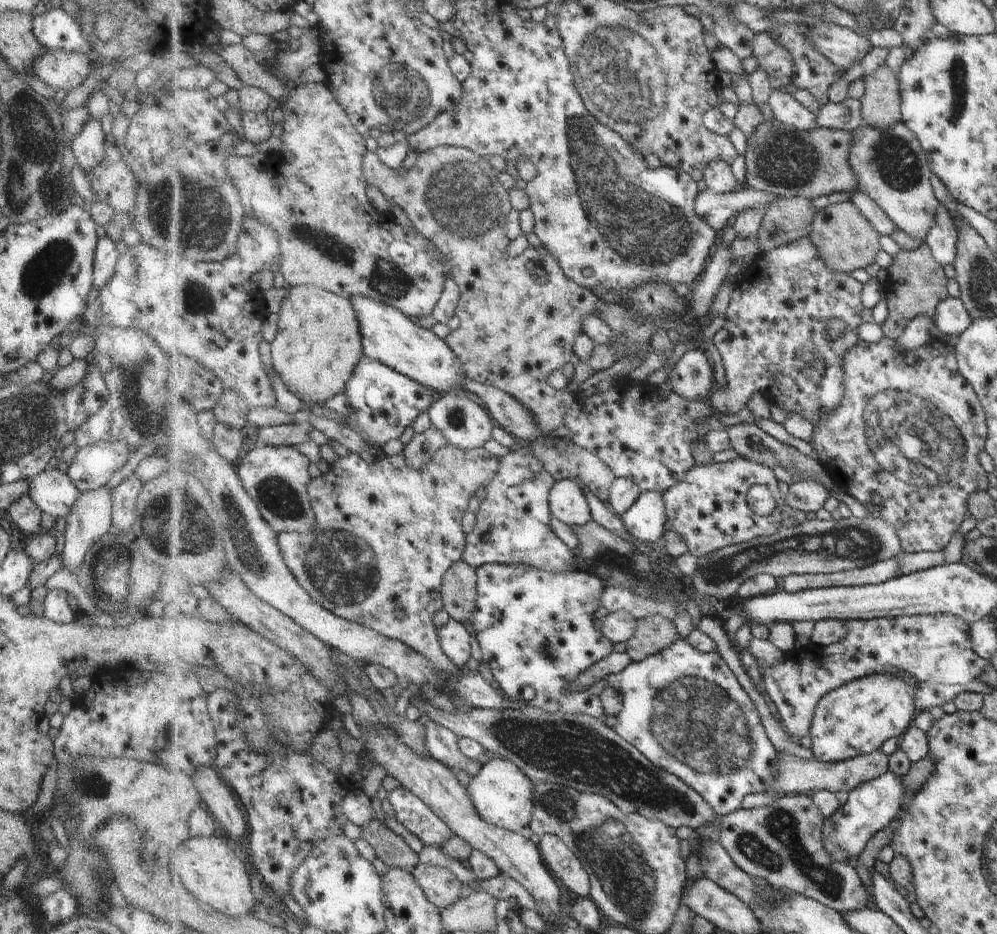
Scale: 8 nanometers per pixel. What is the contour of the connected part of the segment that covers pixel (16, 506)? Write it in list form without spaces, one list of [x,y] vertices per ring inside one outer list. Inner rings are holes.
[[[27,493],[17,497],[3,514],[5,518],[15,522],[24,536],[31,536],[31,534],[41,532],[40,520],[43,513]]]

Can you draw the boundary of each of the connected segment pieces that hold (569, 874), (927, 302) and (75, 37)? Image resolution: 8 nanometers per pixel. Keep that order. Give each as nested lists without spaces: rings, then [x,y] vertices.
[[[543,835],[536,842],[555,878],[573,894],[591,898],[591,876],[573,849],[557,835]]]
[[[923,244],[913,251],[901,251],[893,260],[892,265],[882,274],[883,292],[891,292],[891,322],[903,322],[905,304],[907,304],[906,320],[913,320],[917,315],[928,314],[936,322],[938,304],[950,297],[949,279],[943,265],[933,256],[932,248]]]
[[[51,8],[31,19],[31,30],[44,49],[88,52],[88,40],[81,24],[60,8]]]

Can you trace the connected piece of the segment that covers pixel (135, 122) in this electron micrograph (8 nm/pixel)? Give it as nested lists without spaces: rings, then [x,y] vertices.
[[[165,87],[157,89],[157,92],[149,93],[142,101],[139,101],[139,109],[131,115],[128,119],[128,127],[122,138],[120,144],[120,159],[130,168],[133,173],[135,182],[137,183],[137,196],[135,202],[131,205],[130,212],[128,213],[131,219],[130,227],[139,233],[141,242],[156,248],[157,250],[173,253],[174,255],[183,255],[185,258],[191,258],[194,261],[223,261],[231,255],[235,255],[239,247],[240,234],[244,226],[244,218],[246,212],[244,204],[240,199],[238,188],[234,185],[226,163],[232,155],[239,155],[235,153],[235,144],[242,142],[237,130],[231,126],[231,122],[225,118],[221,110],[217,108],[217,100],[211,92],[206,90],[185,90],[183,87]]]

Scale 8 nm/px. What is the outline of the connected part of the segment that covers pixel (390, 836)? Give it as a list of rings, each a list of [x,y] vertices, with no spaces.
[[[377,817],[361,828],[364,840],[375,850],[377,857],[389,868],[406,870],[411,873],[419,864],[419,853],[409,848],[409,844],[385,826]]]

